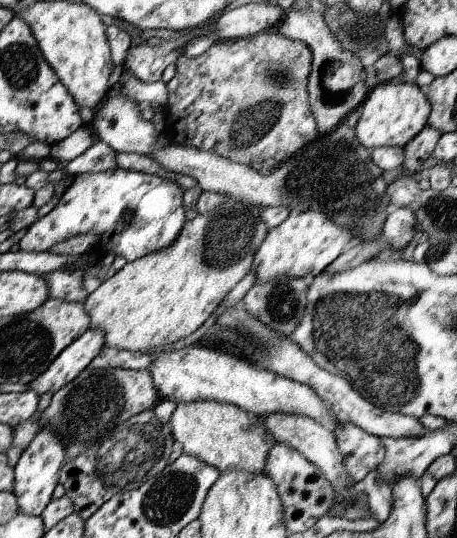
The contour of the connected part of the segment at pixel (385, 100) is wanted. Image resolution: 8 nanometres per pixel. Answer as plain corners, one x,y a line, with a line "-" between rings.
398,81
376,85
368,92
366,99
358,110
358,119
355,126
357,141
368,149
383,146
404,147
425,126
428,125
428,117
431,104
426,98
424,89
417,84
402,83

